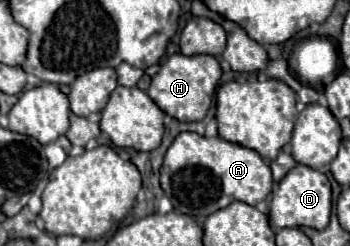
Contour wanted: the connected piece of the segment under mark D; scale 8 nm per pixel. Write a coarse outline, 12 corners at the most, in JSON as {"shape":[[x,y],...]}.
{"shape":[[297,164],[271,192],[269,226],[323,230],[331,184]]}

